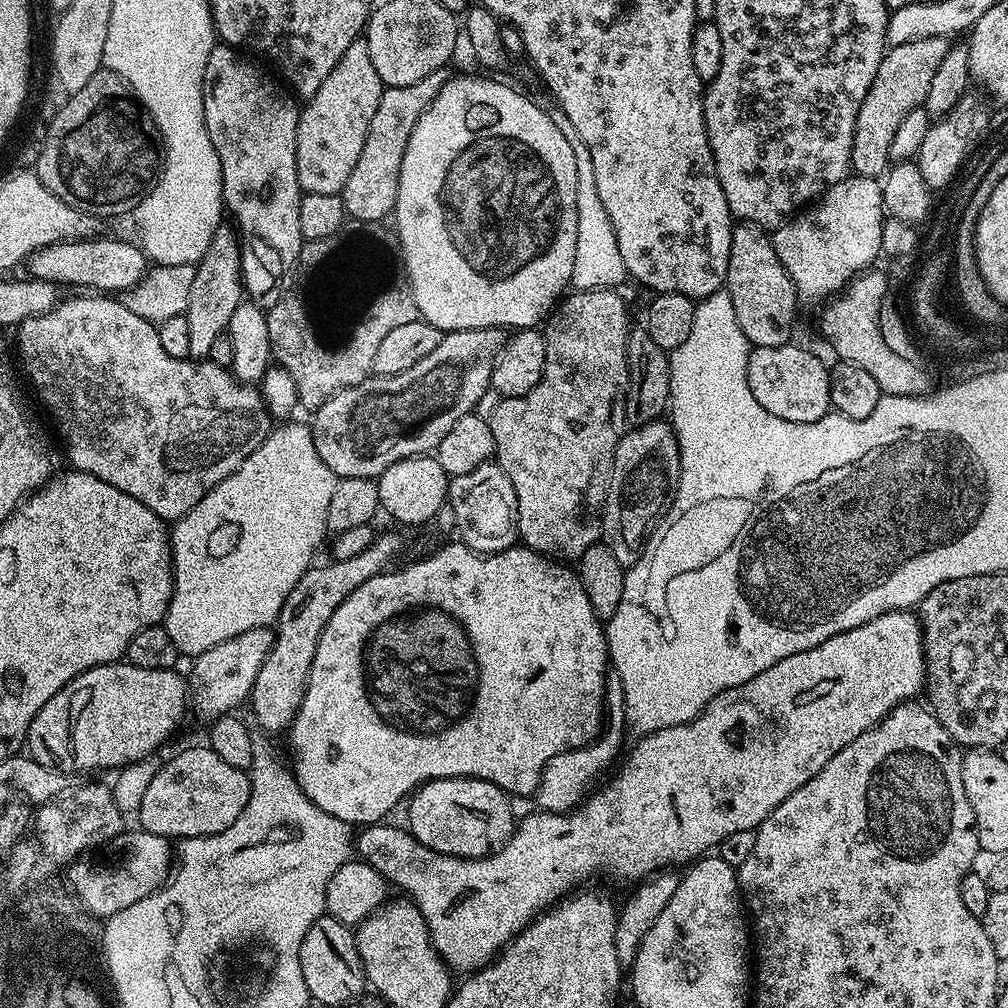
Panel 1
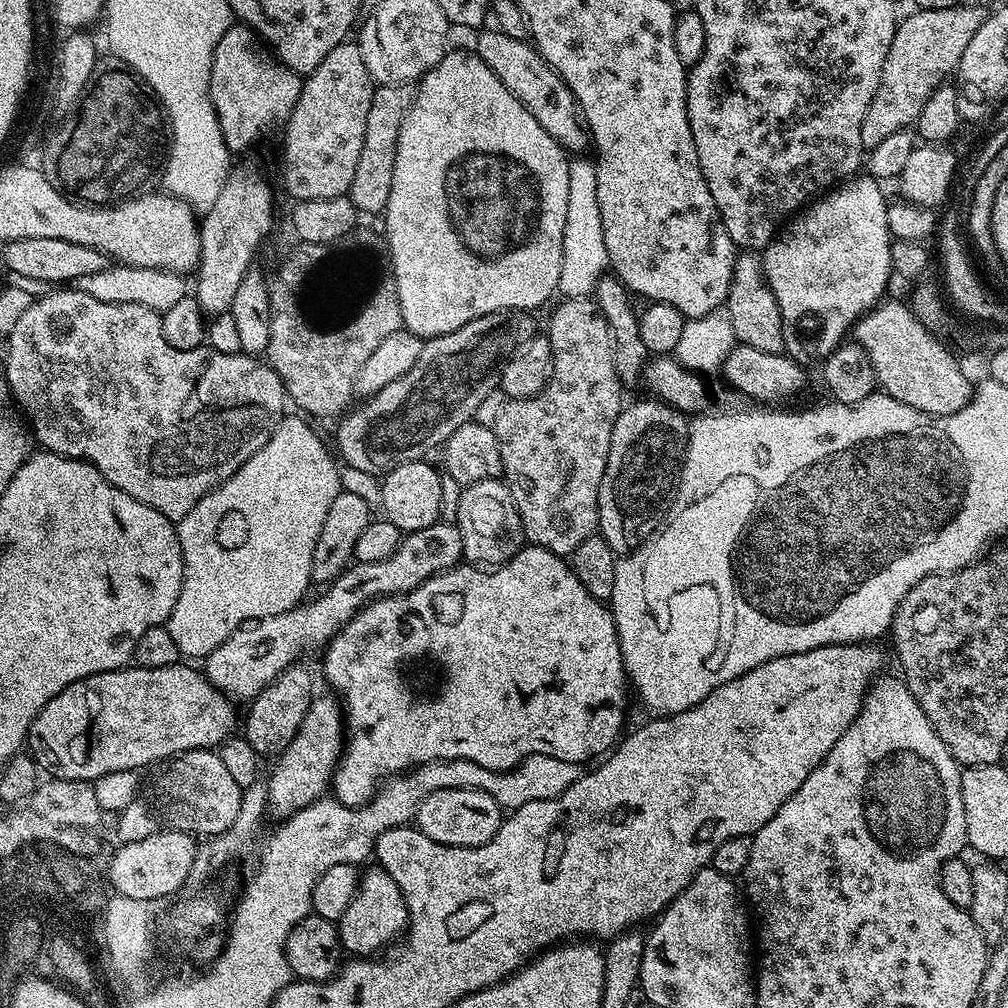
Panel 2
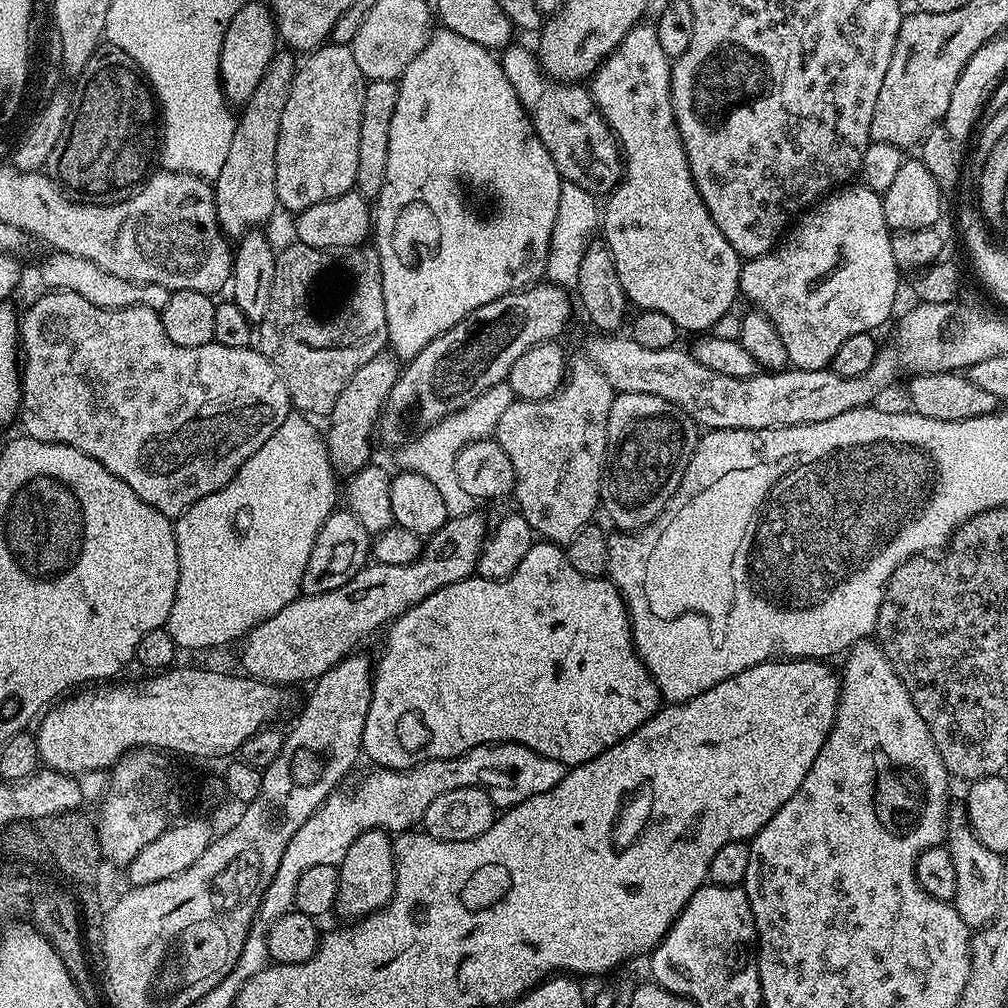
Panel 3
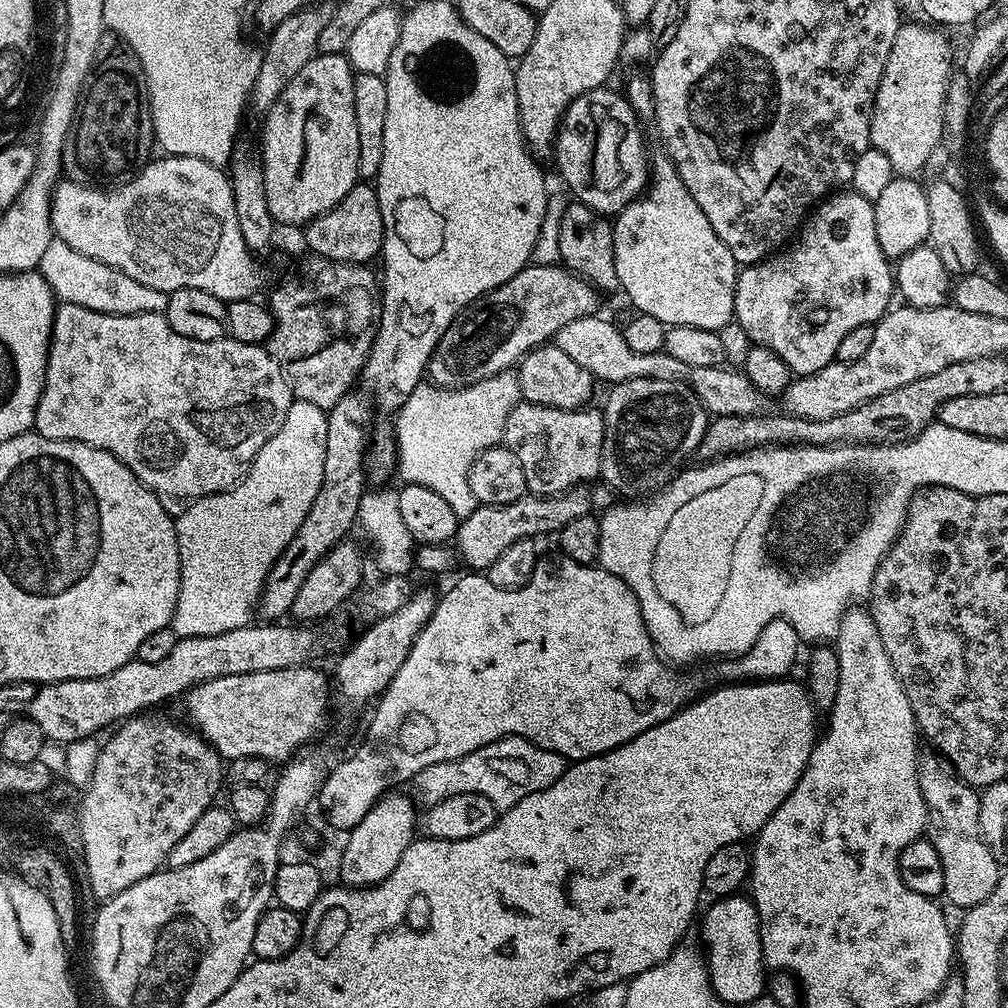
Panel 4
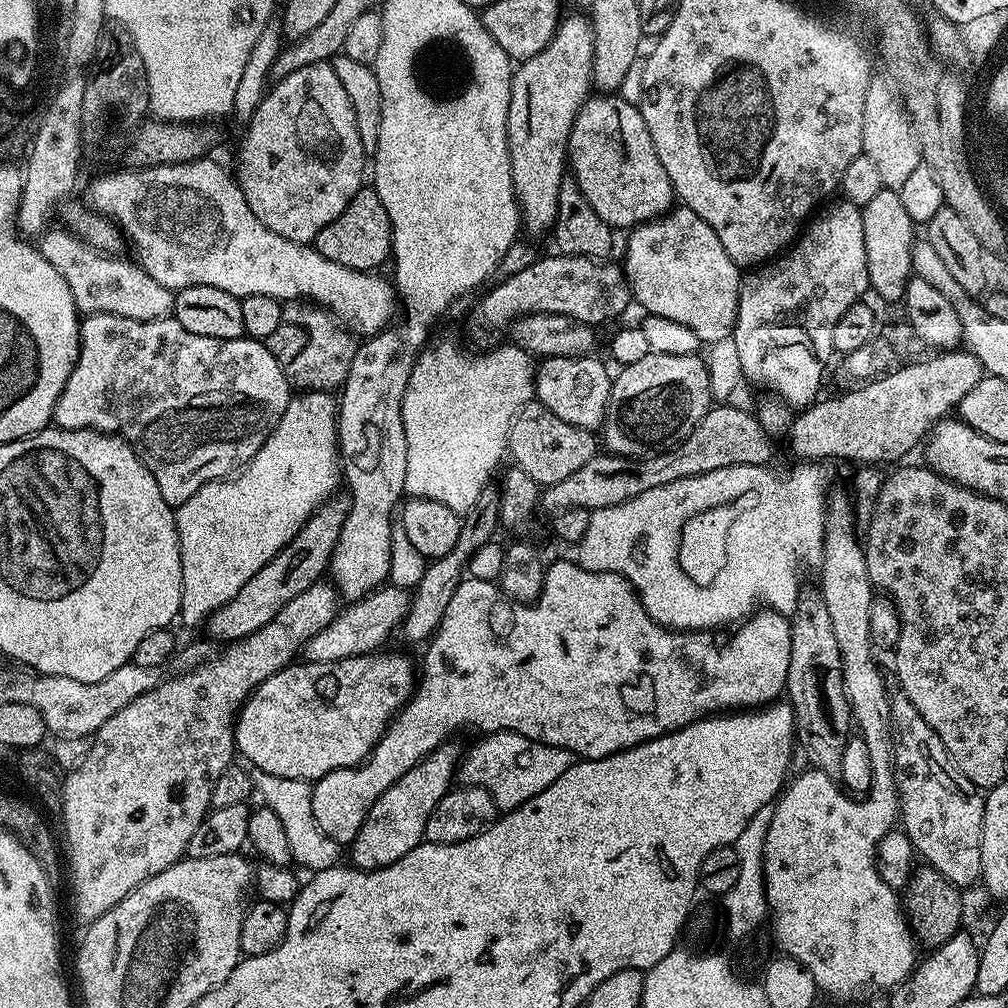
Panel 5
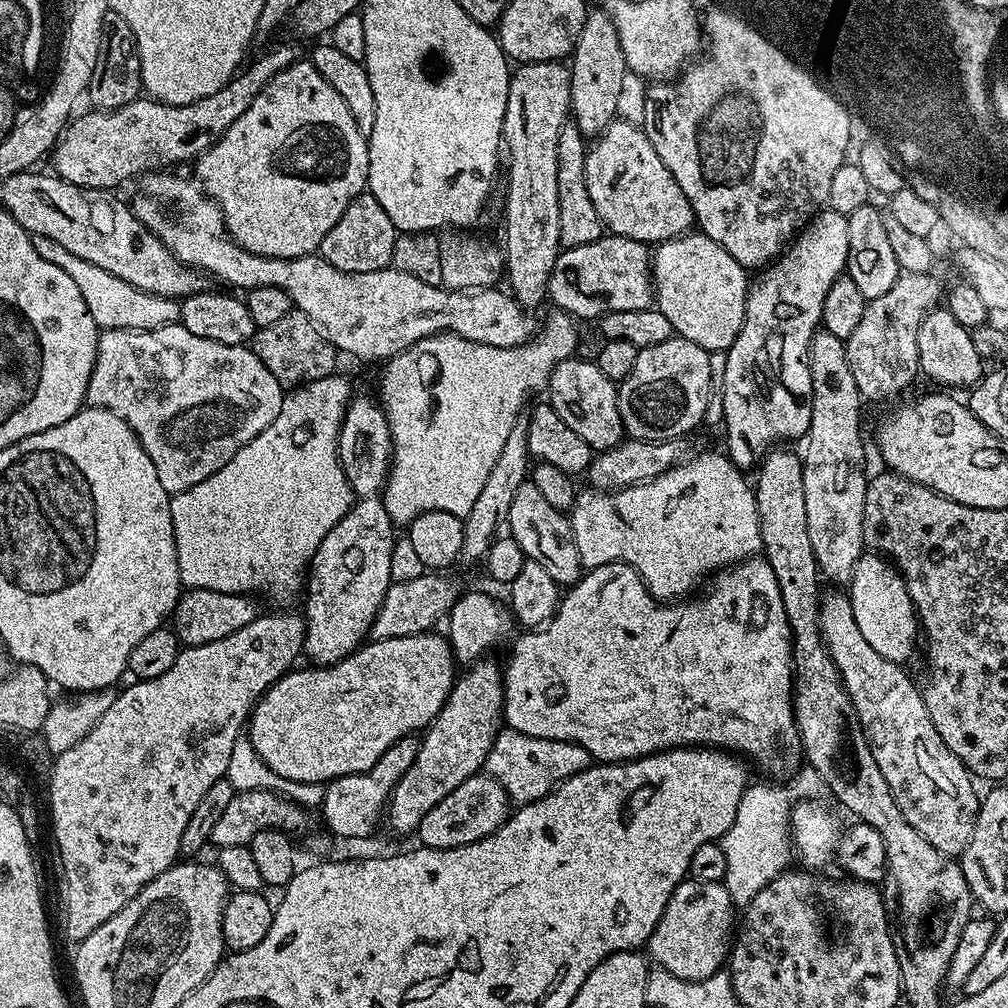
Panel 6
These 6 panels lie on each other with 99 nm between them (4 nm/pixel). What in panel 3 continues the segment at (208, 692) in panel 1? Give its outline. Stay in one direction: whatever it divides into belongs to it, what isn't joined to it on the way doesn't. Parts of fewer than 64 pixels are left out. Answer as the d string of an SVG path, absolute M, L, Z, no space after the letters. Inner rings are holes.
M475 511L465 516L454 516L440 528L433 536L427 537L423 541L423 548L420 556L416 561L410 562L409 565L384 565L375 562L365 564L362 570L358 570L358 574L354 574L354 578L350 578L350 582L346 582L346 586L338 586L338 590L330 590L326 594L318 594L317 596L301 595L299 598L290 601L282 610L278 610L278 614L274 614L257 626L249 630L247 636L243 637L240 648L240 664L243 675L251 676L254 680L265 680L267 684L275 684L277 686L285 686L284 684L300 684L303 680L307 682L315 682L322 674L326 674L326 670L330 670L339 660L343 660L345 656L353 651L355 644L360 644L367 638L371 632L383 629L385 626L397 620L398 617L406 610L410 610L414 606L418 606L418 602L422 602L422 598L426 598L430 594L434 594L438 590L442 590L446 586L450 586L454 582L462 582L469 579L476 572L476 563L484 549L485 539L490 531L489 525L484 525L484 520Z

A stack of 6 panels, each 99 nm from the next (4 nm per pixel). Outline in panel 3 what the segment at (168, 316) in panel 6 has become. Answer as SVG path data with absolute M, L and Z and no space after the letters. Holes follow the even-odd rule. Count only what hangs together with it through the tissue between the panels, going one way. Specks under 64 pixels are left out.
M53 251L52 256L48 256L40 264L40 280L45 285L45 289L53 292L73 292L82 294L86 302L94 302L94 306L99 308L133 308L142 306L143 308L155 308L157 310L166 306L170 295L167 288L154 286L153 284L140 284L136 280L118 278L118 274L110 274L102 270L94 262L86 258L78 258L74 254Z

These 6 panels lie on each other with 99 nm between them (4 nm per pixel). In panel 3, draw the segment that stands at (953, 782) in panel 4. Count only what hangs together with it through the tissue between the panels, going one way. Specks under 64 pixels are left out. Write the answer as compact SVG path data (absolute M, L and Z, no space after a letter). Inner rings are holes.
M953 807L950 819L946 824L946 846L950 850L950 858L954 858L954 871L958 877L958 894L954 901L956 912L966 922L970 930L987 928L1000 909L1000 891L1002 890L1002 866L1005 861L1001 853L986 850L982 842L972 832L963 807Z

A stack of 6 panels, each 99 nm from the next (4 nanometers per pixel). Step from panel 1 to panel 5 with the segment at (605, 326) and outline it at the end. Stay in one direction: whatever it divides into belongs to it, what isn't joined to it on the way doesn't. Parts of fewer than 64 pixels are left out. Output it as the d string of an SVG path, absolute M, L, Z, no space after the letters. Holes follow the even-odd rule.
M533 402L512 419L506 448L510 456L516 459L513 460L515 467L530 474L536 484L547 486L562 482L562 478L570 478L574 470L586 466L586 462L597 455L598 440L592 436L595 435L589 429L570 426L570 422L562 422L562 418L550 414L550 410L546 410L539 402Z

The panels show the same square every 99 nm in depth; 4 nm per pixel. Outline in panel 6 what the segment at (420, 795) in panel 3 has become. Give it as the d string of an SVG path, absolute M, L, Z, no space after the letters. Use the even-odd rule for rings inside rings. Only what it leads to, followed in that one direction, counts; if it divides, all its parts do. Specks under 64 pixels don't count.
M505 727L496 736L494 746L486 758L483 771L500 783L513 805L541 800L557 784L590 767L588 751L565 740L534 738Z

